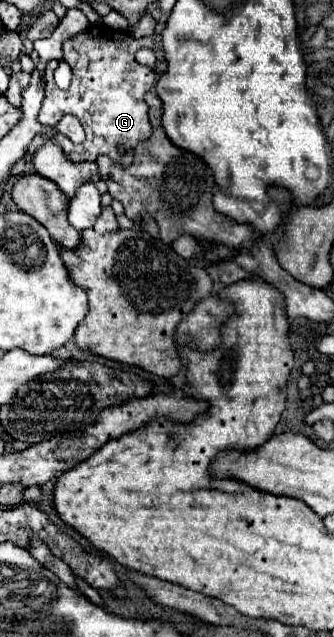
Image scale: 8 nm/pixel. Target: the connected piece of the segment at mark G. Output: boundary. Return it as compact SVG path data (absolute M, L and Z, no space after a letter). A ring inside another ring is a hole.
M92 24L86 32L64 42L64 62L72 68L72 84L68 90L60 90L52 78L58 62L50 62L46 68L46 98L38 118L42 126L50 128L54 128L64 114L74 114L82 122L86 132L86 140L82 144L72 144L62 134L54 136L70 160L96 160L104 154L126 166L132 162L136 144L150 138L152 126L148 120L148 104L144 102L144 94L154 86L156 74L148 66L140 66L134 60L134 52L142 46L152 48L152 44L152 38L136 40L130 32L112 30L104 24ZM118 146L124 146L126 152L120 154Z

